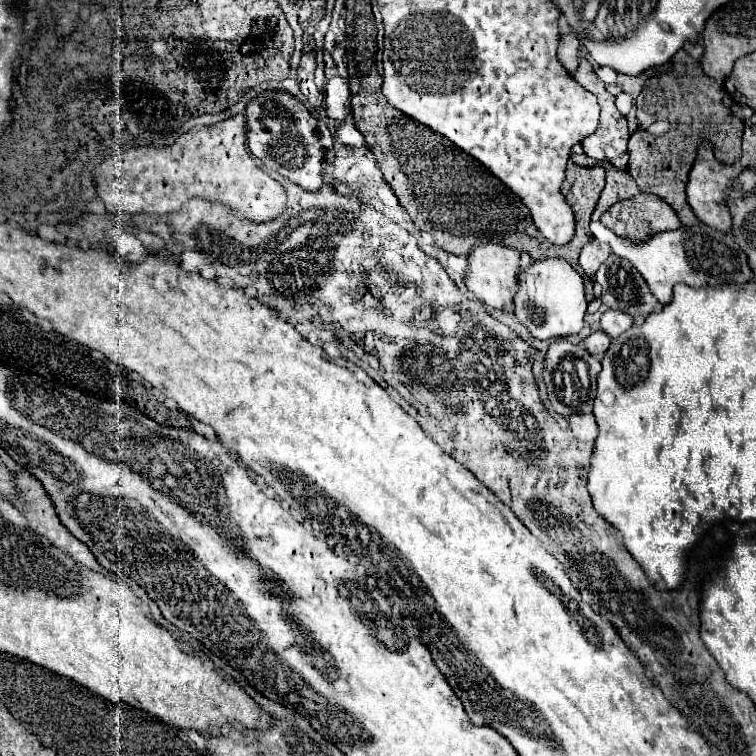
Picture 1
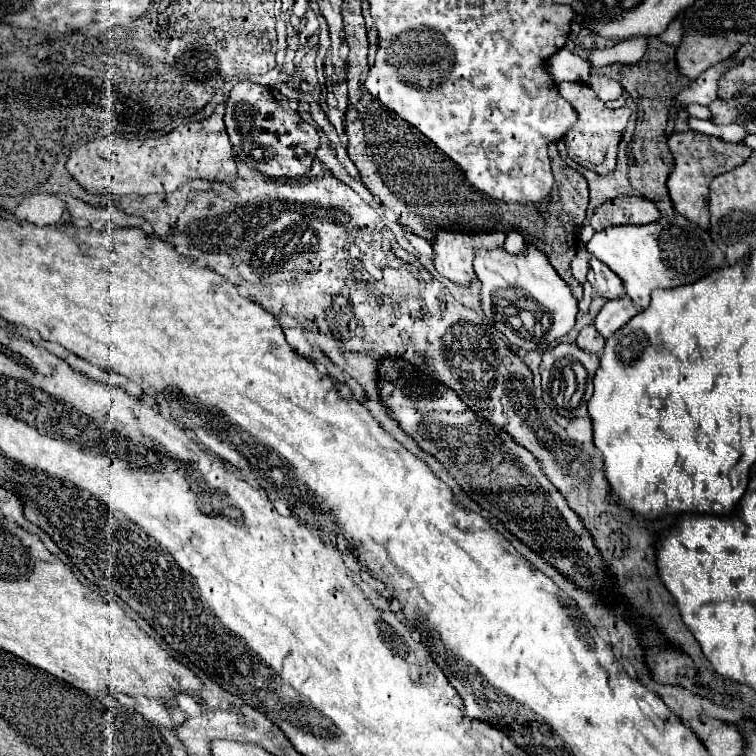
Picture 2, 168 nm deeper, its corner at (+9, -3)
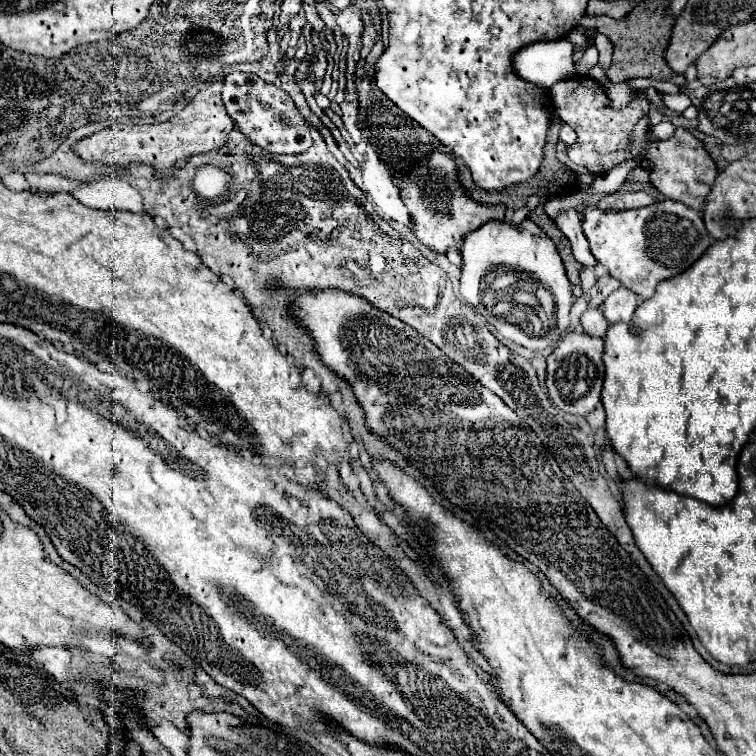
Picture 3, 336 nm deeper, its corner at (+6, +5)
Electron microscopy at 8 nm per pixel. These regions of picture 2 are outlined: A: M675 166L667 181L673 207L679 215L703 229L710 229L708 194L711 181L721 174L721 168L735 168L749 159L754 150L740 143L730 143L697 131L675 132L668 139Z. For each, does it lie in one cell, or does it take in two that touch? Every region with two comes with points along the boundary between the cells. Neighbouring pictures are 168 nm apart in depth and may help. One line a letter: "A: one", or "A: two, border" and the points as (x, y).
A: one

